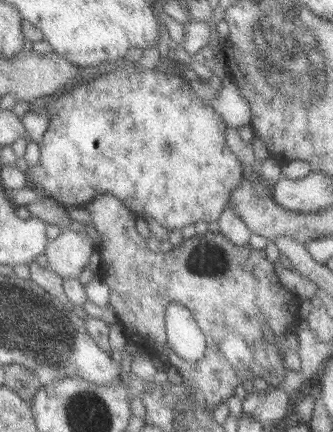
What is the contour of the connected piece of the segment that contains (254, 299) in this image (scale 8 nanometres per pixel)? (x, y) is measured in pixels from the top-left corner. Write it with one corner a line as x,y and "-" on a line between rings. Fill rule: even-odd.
99,194
83,206
88,211
91,225
101,237
97,246
102,282
109,288
107,308
113,309
115,322
122,325
125,337
130,341
135,337
143,337
156,343
157,349
166,349
164,334
164,311
169,303
178,303
191,311
191,317
204,335
206,351
215,357
203,359
203,381
193,383
199,387
208,409
214,409
219,403
226,403
234,395
237,385
245,381
262,379
265,383
275,386
283,381
285,372
283,366
283,351
278,349
278,341
288,333
288,327
301,323
298,314
300,301
292,293
281,287
275,275
273,264
267,261
263,250
254,250
249,246
236,246
227,241
219,232
195,234
184,238
179,245
162,253
151,251
146,246
146,239
135,230
136,215
125,208
119,200
107,194
-
261,327
270,328
275,342
263,338

